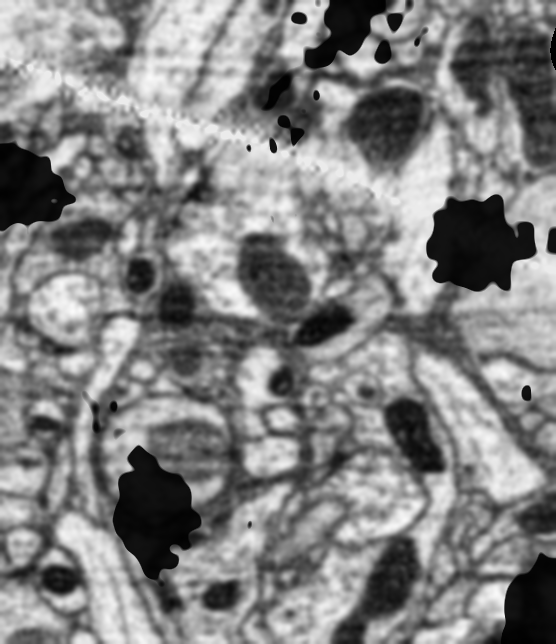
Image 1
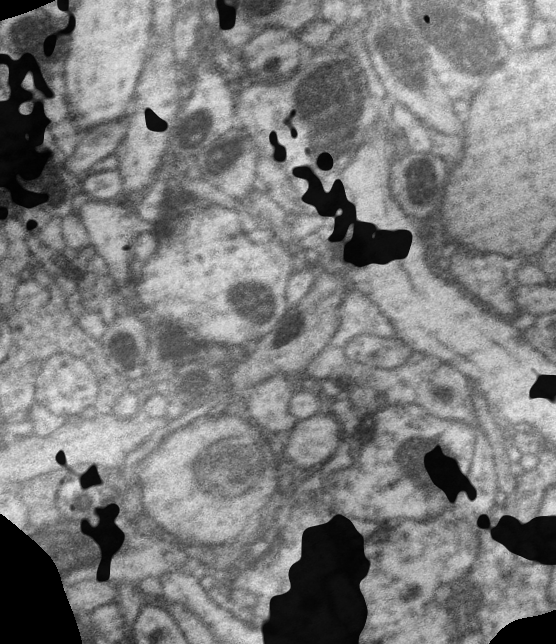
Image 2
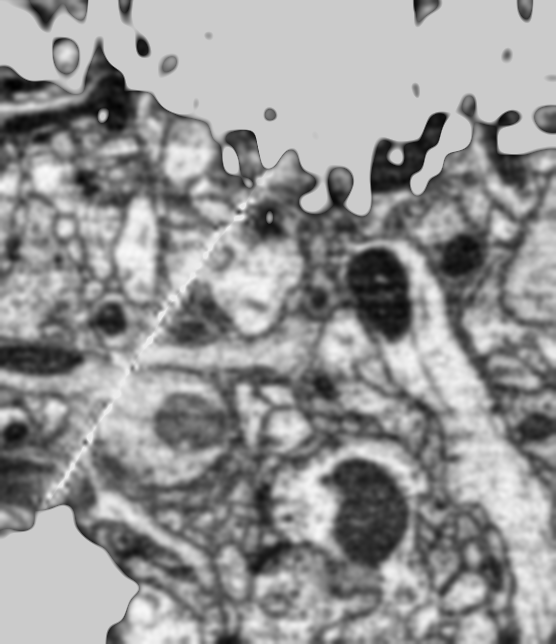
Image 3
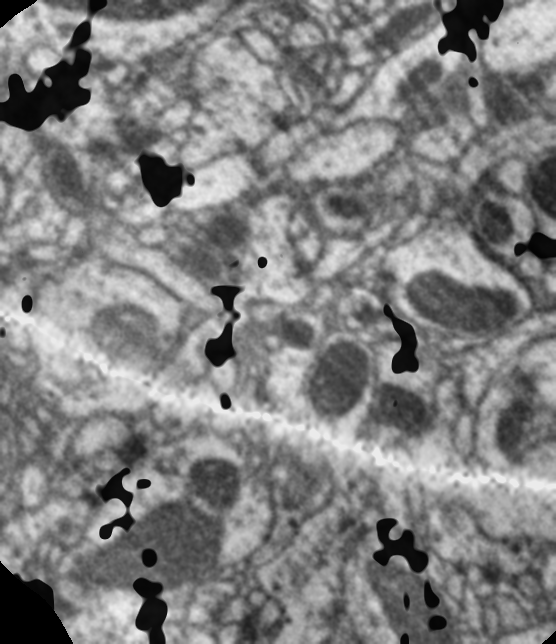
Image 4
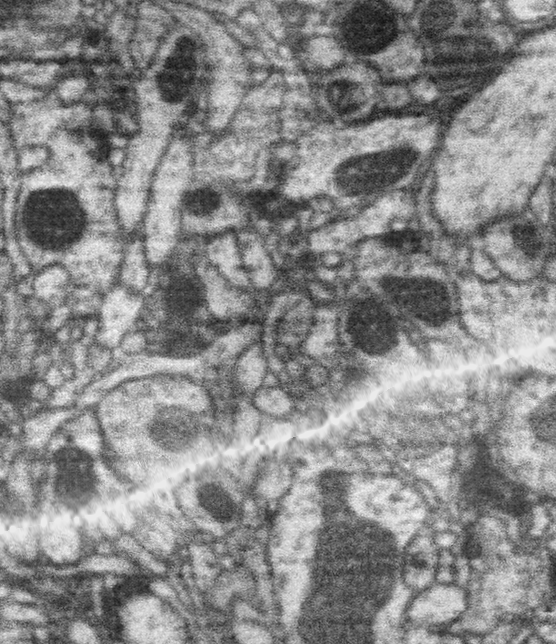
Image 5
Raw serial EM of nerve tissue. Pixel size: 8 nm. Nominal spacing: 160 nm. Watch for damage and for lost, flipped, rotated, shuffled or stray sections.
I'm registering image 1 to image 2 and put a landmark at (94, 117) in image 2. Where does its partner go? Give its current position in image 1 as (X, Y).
(169, 61)

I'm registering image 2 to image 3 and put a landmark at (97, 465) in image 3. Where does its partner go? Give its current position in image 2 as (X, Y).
(161, 532)

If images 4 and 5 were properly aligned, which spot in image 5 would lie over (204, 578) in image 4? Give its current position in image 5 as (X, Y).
(411, 548)

